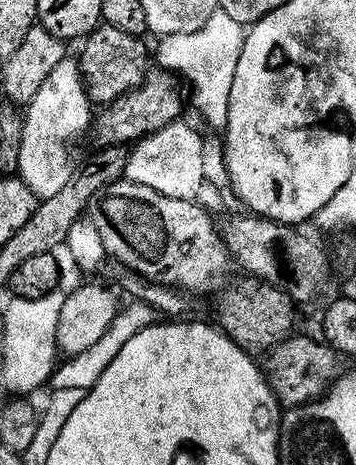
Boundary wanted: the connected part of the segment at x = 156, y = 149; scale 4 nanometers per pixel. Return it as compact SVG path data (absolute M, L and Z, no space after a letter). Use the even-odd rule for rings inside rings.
M177 119L155 133L135 142L127 154L124 177L174 199L192 199L206 182L202 171L204 137Z

